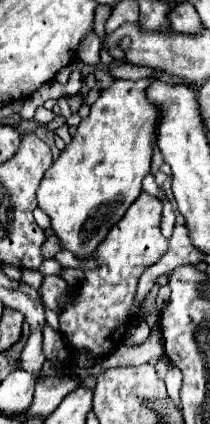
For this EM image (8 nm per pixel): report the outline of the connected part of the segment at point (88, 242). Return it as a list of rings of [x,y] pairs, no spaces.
[[[149,78],[131,82],[131,80],[115,80],[113,86],[105,88],[97,102],[91,106],[91,114],[81,120],[73,142],[61,152],[61,156],[53,162],[53,166],[45,172],[39,188],[37,200],[39,208],[51,218],[51,228],[61,242],[63,250],[73,252],[75,256],[91,256],[97,246],[107,238],[109,230],[121,220],[127,208],[141,194],[141,180],[149,172],[151,156],[153,156],[153,108],[145,100],[145,88],[149,86]]]

